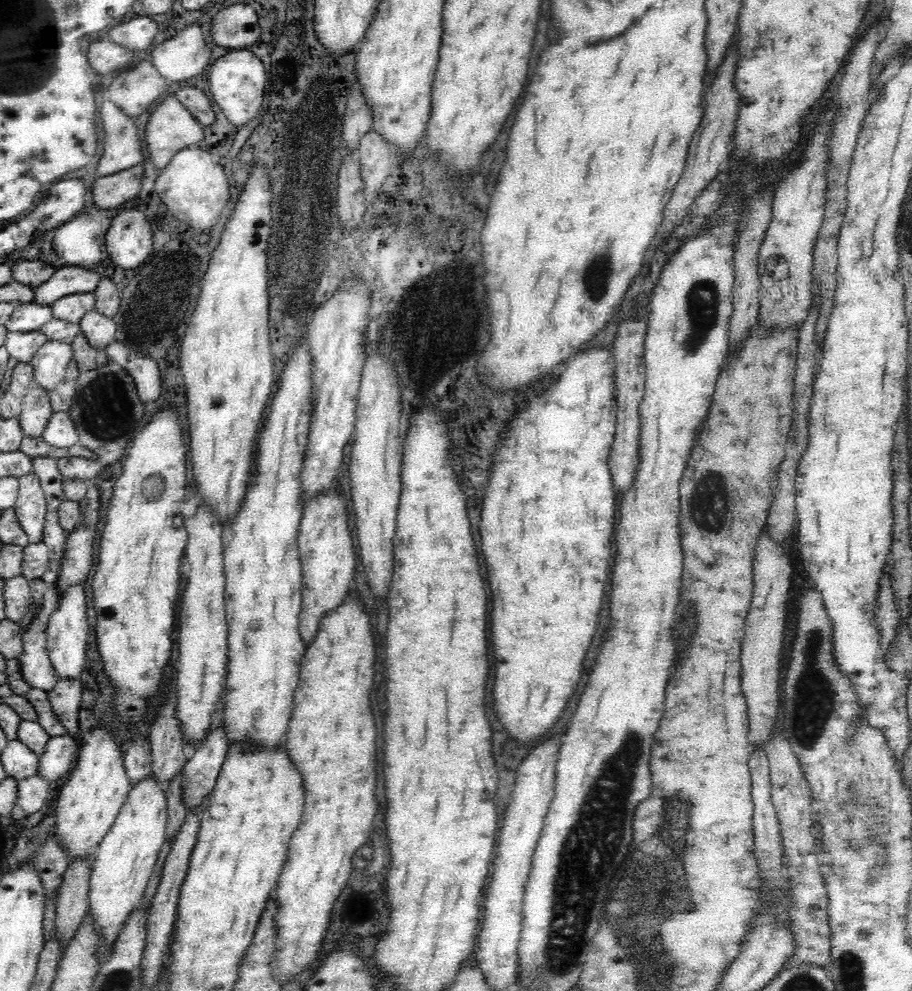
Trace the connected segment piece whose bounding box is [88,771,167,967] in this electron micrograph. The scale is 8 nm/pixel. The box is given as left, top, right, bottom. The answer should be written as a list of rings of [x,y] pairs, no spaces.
[[[151,771],[146,780],[132,786],[124,806],[102,842],[91,862],[90,886],[88,891],[89,916],[93,928],[99,933],[99,946],[96,957],[100,967],[111,958],[116,938],[143,899],[146,884],[154,872],[158,852],[165,841],[165,822],[167,821],[167,801],[164,787],[153,778]]]

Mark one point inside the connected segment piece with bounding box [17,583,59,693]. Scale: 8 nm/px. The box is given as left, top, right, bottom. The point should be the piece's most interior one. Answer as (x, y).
(36, 667)

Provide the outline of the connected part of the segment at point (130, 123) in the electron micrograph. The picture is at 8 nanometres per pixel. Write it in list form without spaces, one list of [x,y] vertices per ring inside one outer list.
[[[101,98],[101,102],[97,119],[105,142],[98,164],[98,174],[104,177],[140,165],[144,156],[136,128],[136,117],[126,115],[108,98]]]

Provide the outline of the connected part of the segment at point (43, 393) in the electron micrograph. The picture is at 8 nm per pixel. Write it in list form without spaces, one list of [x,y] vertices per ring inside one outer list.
[[[38,384],[30,385],[19,416],[23,434],[32,438],[42,437],[53,413],[49,391]]]

